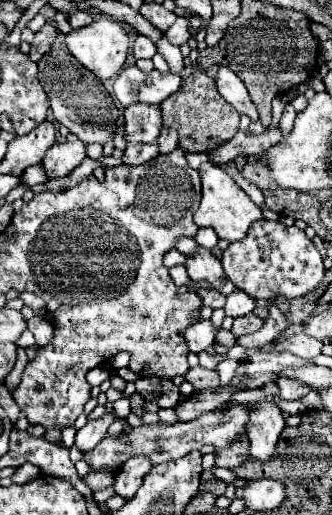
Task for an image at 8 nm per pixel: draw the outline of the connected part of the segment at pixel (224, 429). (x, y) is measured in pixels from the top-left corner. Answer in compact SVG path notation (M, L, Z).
M232 405L226 411L210 411L204 413L202 417L188 421L188 423L174 423L174 425L142 425L132 429L128 435L120 435L120 437L106 437L102 439L90 453L84 455L84 461L92 467L120 467L122 463L126 463L132 455L146 455L150 457L152 465L170 461L170 459L178 459L202 445L214 445L216 449L222 449L226 445L230 445L230 441L236 441L238 437L246 435L246 425L250 421L250 405Z

